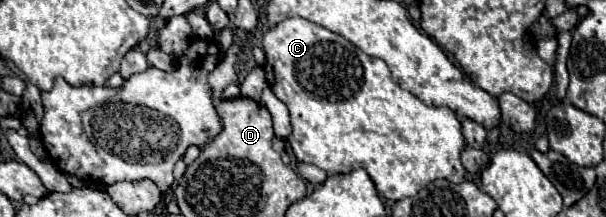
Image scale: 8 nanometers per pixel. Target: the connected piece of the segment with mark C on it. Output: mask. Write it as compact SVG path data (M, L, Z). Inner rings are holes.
M291 17L267 31L263 49L267 83L275 97L287 105L291 115L293 131L289 147L297 161L317 165L327 175L365 169L379 195L389 201L413 197L435 179L447 179L451 183L461 183L465 179L465 169L459 161L465 137L457 115L449 107L425 105L419 97L401 89L393 83L385 61L365 55L345 37L301 17Z

